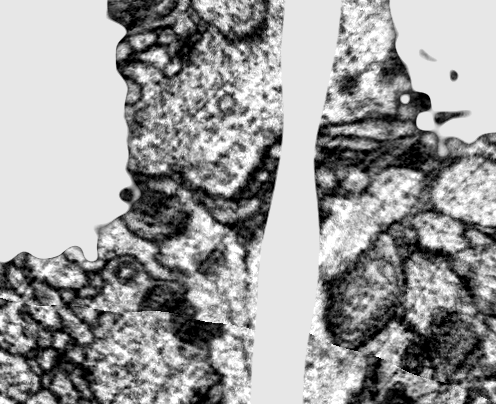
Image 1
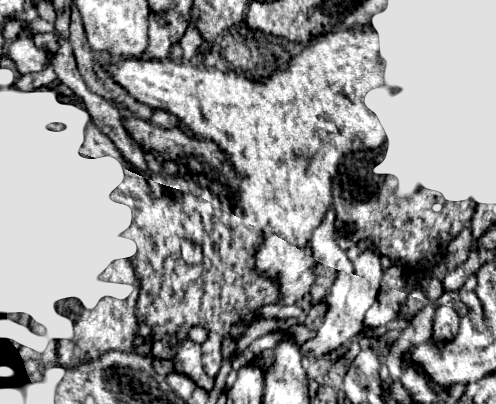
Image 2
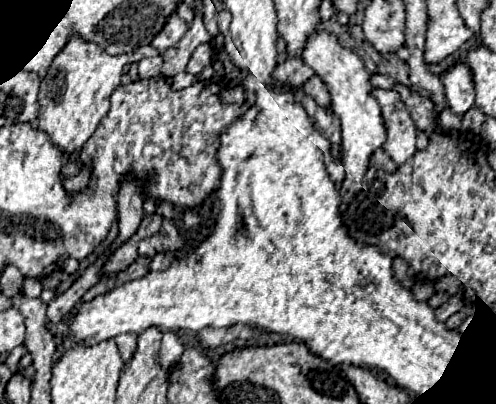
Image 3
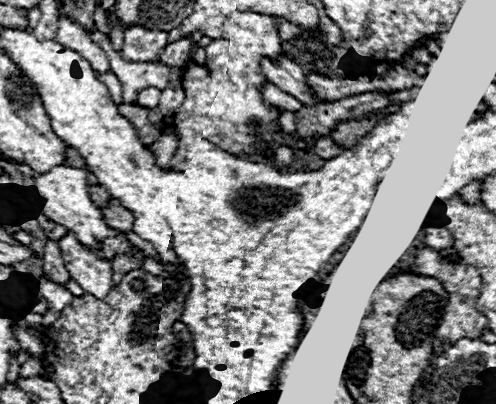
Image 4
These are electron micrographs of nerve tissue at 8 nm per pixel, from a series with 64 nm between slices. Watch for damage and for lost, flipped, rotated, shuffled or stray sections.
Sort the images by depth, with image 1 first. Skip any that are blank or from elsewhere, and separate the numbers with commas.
1, 2, 3, 4

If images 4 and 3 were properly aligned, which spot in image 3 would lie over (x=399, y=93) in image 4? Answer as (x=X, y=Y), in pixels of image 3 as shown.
(x=75, y=289)

